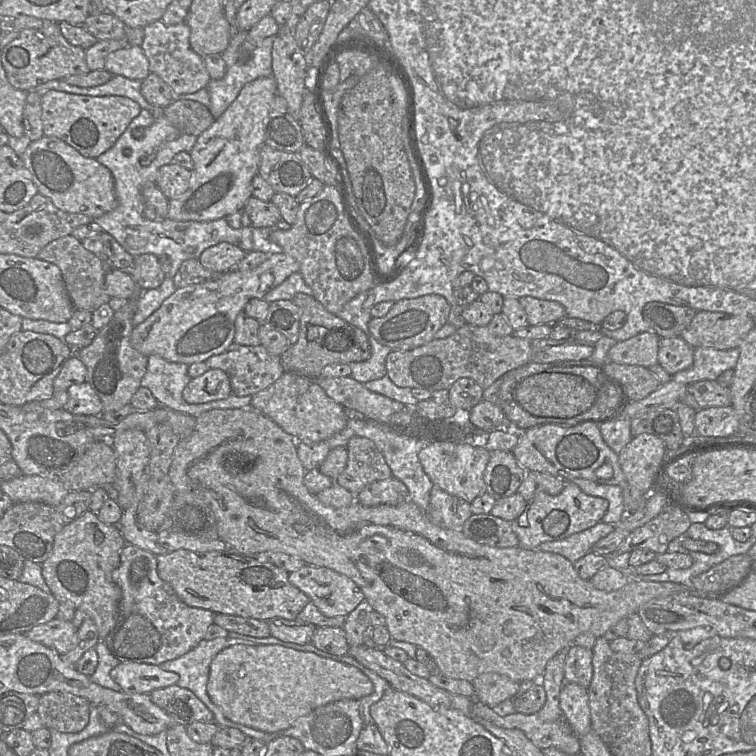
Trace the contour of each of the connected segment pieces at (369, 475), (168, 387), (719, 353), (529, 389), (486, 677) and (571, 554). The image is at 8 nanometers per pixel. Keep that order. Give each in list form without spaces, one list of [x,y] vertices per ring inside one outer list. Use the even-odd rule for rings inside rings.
[[[353,436],[346,445],[348,461],[335,482],[357,496],[368,484],[392,477],[390,467],[373,441]]]
[[[156,354],[150,355],[141,385],[152,392],[160,406],[188,413],[194,417],[212,409],[251,408],[252,396],[237,397],[233,394],[226,399],[203,404],[186,402],[183,398],[183,390],[191,380],[188,366],[184,363],[167,361]]]
[[[707,347],[694,348],[693,365],[673,375],[673,380],[690,385],[702,380],[717,380],[729,369],[734,369],[740,356],[740,348],[716,350]]]
[[[539,373],[522,380],[514,399],[527,412],[539,417],[572,418],[587,412],[594,404],[597,390],[581,376],[567,373]]]
[[[489,672],[477,676],[472,685],[475,699],[493,708],[506,699],[513,699],[517,695],[520,683],[502,674]]]
[[[603,523],[582,532],[575,533],[562,540],[544,542],[536,549],[545,552],[560,554],[573,564],[592,551],[593,545],[615,529],[614,524]]]

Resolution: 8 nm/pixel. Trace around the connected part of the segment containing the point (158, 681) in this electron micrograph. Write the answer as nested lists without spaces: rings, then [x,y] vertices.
[[[119,663],[110,676],[127,694],[150,694],[155,689],[175,685],[179,680],[177,673],[146,663]]]

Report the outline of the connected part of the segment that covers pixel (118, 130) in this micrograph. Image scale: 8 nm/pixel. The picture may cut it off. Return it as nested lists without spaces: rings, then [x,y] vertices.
[[[49,90],[41,96],[44,136],[56,137],[81,155],[97,158],[111,148],[141,111],[138,103],[123,96],[76,95]]]

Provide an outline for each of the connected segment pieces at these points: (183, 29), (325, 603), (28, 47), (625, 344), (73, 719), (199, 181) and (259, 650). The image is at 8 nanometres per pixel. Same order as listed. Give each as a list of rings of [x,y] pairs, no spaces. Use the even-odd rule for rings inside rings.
[[[157,20],[143,28],[141,48],[149,61],[149,71],[158,75],[173,91],[174,95],[192,94],[206,88],[211,80],[204,59],[190,46],[190,27],[186,22],[166,25]]]
[[[306,564],[288,577],[326,617],[346,617],[365,599],[355,582],[327,567]]]
[[[43,21],[42,27],[23,29],[18,37],[2,48],[1,63],[10,84],[16,89],[29,92],[51,80],[88,73],[90,70],[85,52],[85,49],[66,40],[58,23]]]
[[[652,331],[617,342],[609,352],[609,361],[650,368],[658,364],[660,337]]]
[[[53,691],[39,696],[39,704],[36,713],[43,722],[43,728],[56,730],[62,733],[78,733],[83,730],[89,722],[91,703],[80,696]]]
[[[273,76],[257,78],[247,83],[237,98],[212,125],[197,136],[190,151],[193,161],[191,184],[181,196],[169,200],[167,218],[174,221],[213,221],[244,209],[252,196],[252,180],[259,174],[260,149],[265,144],[265,130],[269,112],[277,95]]]
[[[236,644],[219,652],[212,660],[207,683],[211,701],[231,721],[267,733],[288,729],[300,717],[314,709],[342,699],[358,700],[374,690],[372,681],[358,668],[281,645]]]

